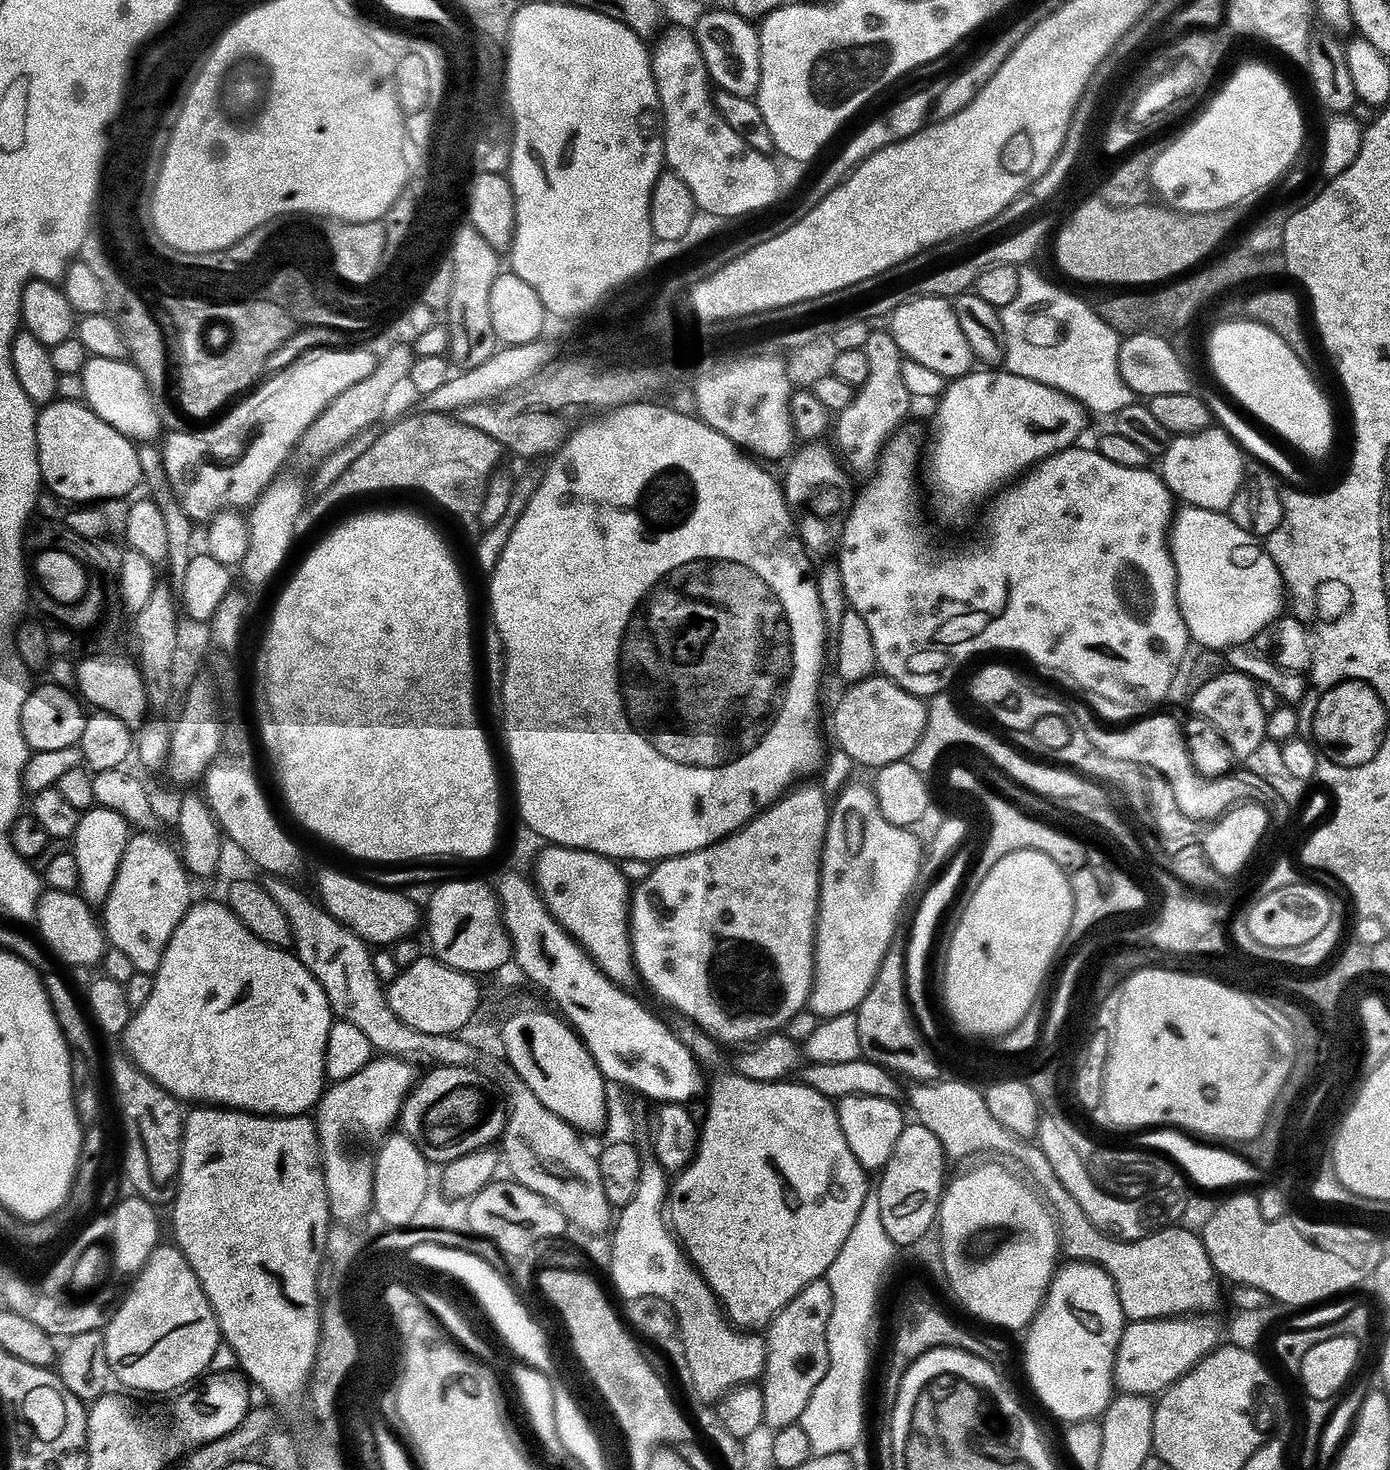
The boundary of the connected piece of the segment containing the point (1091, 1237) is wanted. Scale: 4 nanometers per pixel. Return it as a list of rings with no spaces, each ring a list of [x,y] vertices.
[[[1059,1186],[1051,1187],[1042,1192],[1042,1196],[1056,1218],[1063,1255],[1068,1260],[1085,1260],[1088,1264],[1096,1264],[1106,1270],[1106,1274],[1110,1274],[1114,1282],[1118,1302],[1129,1321],[1167,1320],[1168,1232],[1164,1230],[1164,1236],[1151,1232],[1146,1238],[1118,1240],[1115,1236],[1108,1236],[1098,1230],[1098,1226],[1094,1226],[1094,1222],[1086,1218],[1086,1210],[1078,1206],[1070,1190]]]

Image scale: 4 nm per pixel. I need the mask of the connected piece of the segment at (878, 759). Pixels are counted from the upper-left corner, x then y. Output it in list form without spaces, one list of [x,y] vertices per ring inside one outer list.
[[[883,674],[851,683],[846,690],[832,716],[837,747],[846,752],[855,765],[870,766],[874,770],[907,759],[925,730],[928,713],[925,701]]]

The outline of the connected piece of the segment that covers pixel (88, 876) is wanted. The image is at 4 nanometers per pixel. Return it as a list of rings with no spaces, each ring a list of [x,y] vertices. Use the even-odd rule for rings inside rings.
[[[93,806],[81,812],[78,826],[70,837],[70,850],[76,863],[78,892],[84,897],[85,903],[91,906],[103,905],[114,886],[122,854],[126,854],[129,835],[128,820],[122,814],[118,814],[118,810]]]

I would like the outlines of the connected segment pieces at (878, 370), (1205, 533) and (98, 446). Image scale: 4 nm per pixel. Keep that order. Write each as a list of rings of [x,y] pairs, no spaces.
[[[873,329],[869,331],[863,349],[867,362],[869,363],[870,374],[866,376],[866,382],[863,386],[853,395],[852,401],[849,402],[842,411],[837,413],[832,428],[834,440],[840,444],[840,448],[838,447],[839,459],[843,461],[853,473],[855,473],[854,471],[865,471],[864,473],[867,473],[875,467],[884,445],[887,444],[892,433],[903,425],[901,424],[902,420],[907,416],[911,404],[914,404],[914,398],[906,390],[905,382],[902,381],[901,362],[904,358],[900,347],[897,346],[893,340],[891,331],[887,329]]]
[[[1184,506],[1175,513],[1170,529],[1172,561],[1176,567],[1176,601],[1184,619],[1189,637],[1196,640],[1201,649],[1227,650],[1247,645],[1277,616],[1286,604],[1284,579],[1278,566],[1270,558],[1267,547],[1242,526],[1238,526],[1227,514],[1214,510],[1202,510]]]
[[[55,399],[43,405],[36,414],[36,449],[40,463],[40,478],[45,489],[64,500],[103,502],[112,497],[127,497],[131,488],[141,483],[137,445],[114,426],[102,422],[98,414],[79,400]]]

